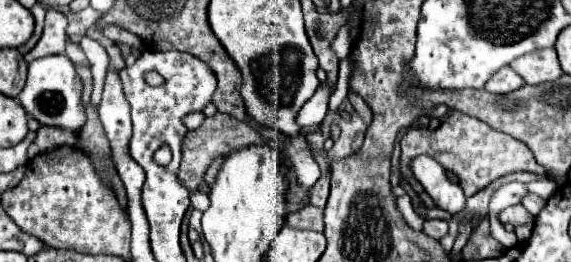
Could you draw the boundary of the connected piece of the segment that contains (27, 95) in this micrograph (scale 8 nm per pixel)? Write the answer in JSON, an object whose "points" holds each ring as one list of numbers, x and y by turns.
{"points":[[66,54,38,58,28,64,26,86,18,94,18,102,26,110,28,116,38,120,44,126,60,126,60,128,82,128,86,124,86,112,80,102,82,96,82,80,74,70,72,60]]}

